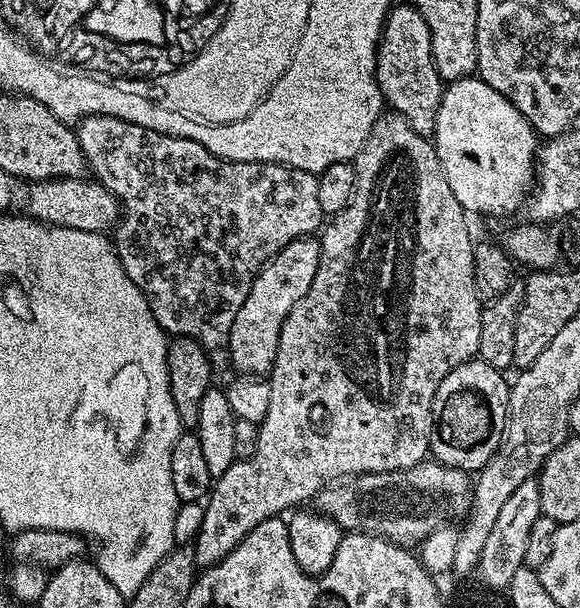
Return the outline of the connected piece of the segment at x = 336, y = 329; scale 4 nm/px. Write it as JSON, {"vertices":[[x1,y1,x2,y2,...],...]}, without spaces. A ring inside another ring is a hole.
{"vertices":[[384,112,373,124,365,144,353,160,353,165,355,191,351,202,322,227,317,238,319,244,317,276,313,276,313,284,309,284,309,292,305,292,303,299,291,309,281,328,277,356,273,360,273,368,269,375,271,383,269,412,265,412,265,420,259,423,256,454,243,461,236,460,229,468,229,472,214,479,213,489,205,499,203,507,205,520,193,543,196,567,216,566,221,560,225,560,225,556,229,556,229,552,233,552,233,548,237,548,237,544,241,544,241,540,245,540,250,530,257,528,257,524,286,515,310,503,326,486,338,483,340,480,350,480,360,474,388,474,398,470,408,470,418,462,424,461,431,448,433,429,431,405,435,402,437,388,441,388,441,380,445,380,445,376,449,376,453,368,472,361,478,355,481,340,481,299,473,284,473,256,476,243,471,242,471,230,467,227,469,221,467,211,461,208,457,196,449,192,449,180,445,180,441,160,437,160,434,141,413,132,405,116]]}

